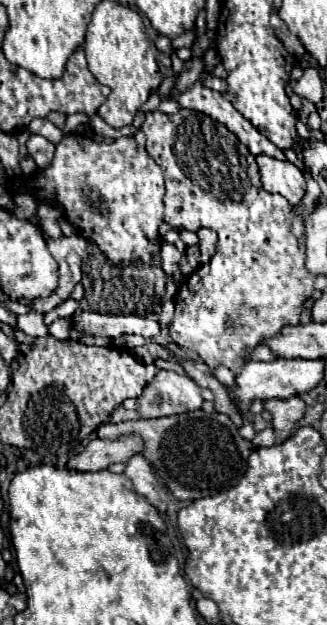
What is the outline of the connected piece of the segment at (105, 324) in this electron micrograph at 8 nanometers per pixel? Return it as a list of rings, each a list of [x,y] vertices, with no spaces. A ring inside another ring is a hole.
[[[80,312],[80,314],[74,314],[72,320],[86,334],[92,334],[92,336],[118,338],[122,334],[140,334],[146,340],[150,340],[160,334],[160,324],[156,320],[136,316],[136,314],[104,316],[104,314],[96,314],[96,312]]]

